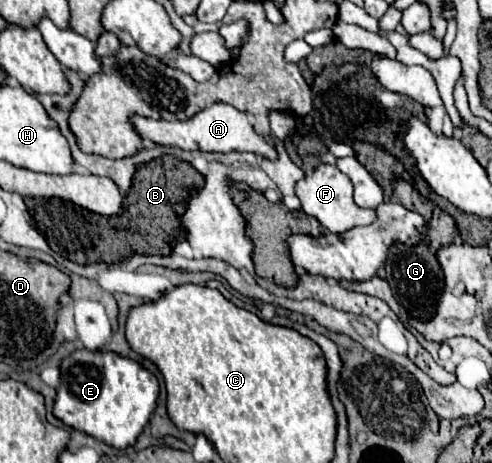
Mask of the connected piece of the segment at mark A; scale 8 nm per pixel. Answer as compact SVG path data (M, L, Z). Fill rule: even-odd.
M214 103L202 111L198 111L198 115L186 119L186 121L164 121L164 119L146 119L140 115L132 115L130 117L132 127L148 141L152 143L160 143L160 145L174 145L186 151L252 151L258 155L264 155L268 159L276 159L276 149L254 131L254 127L250 125L248 117L226 105L226 103Z

